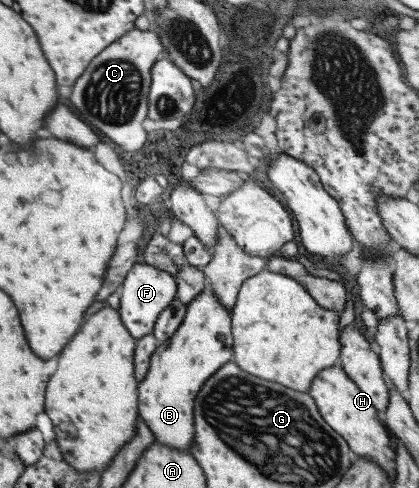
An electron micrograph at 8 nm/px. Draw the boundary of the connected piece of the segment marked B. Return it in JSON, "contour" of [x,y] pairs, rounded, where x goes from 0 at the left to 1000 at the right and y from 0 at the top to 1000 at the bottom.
{"contour":[[[482,592],[446,621],[415,686],[379,703],[363,721],[348,768],[327,783],[327,850],[379,912],[425,924],[446,924],[461,912],[463,814],[487,781],[556,727],[549,648],[551,641],[516,617],[501,592]]]}

